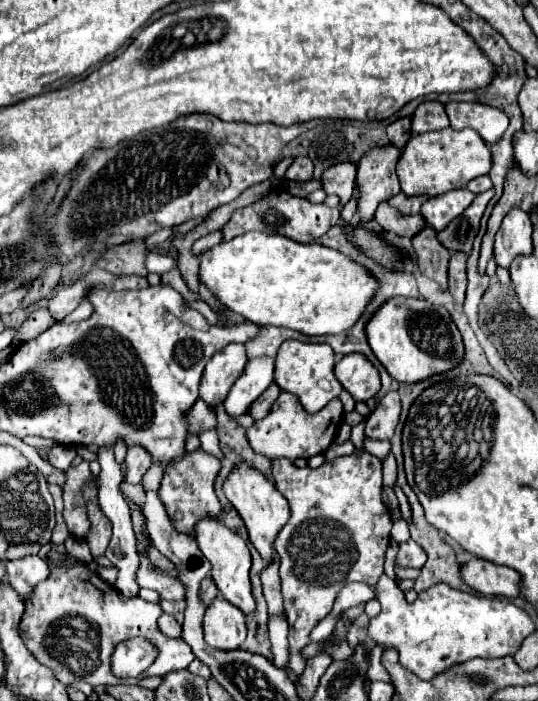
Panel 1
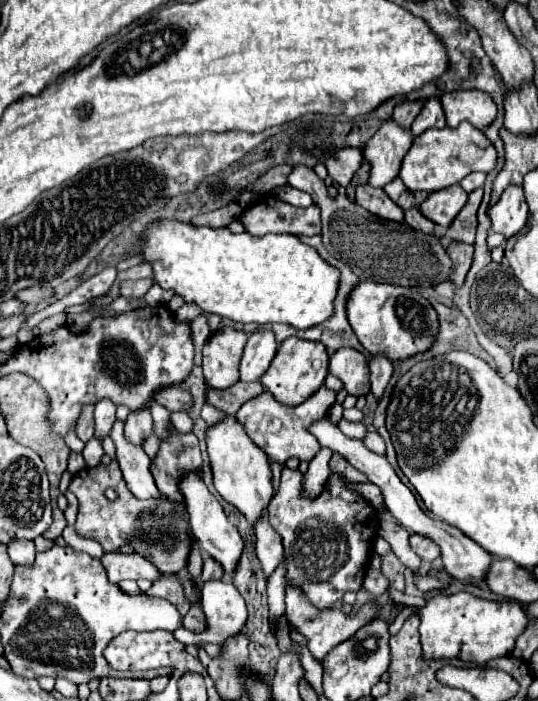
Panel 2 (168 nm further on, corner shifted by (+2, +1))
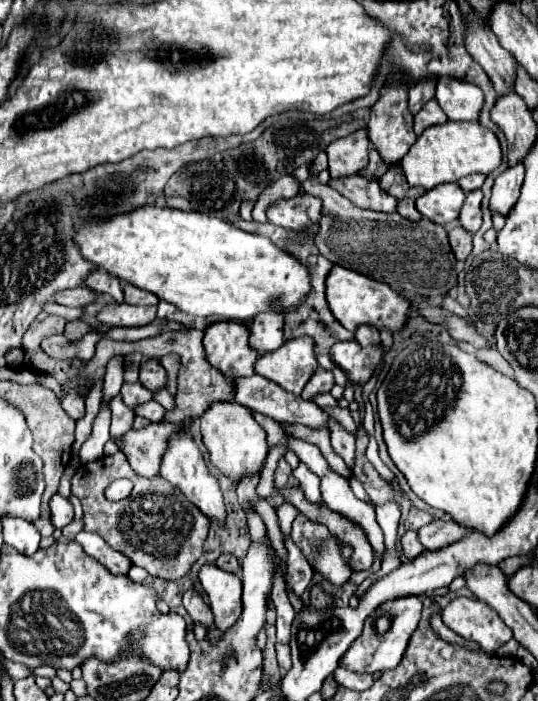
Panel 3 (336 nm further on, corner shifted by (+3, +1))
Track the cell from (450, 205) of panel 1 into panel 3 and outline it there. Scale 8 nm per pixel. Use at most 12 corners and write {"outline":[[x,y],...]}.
{"outline":[[441,184],[417,198],[435,224],[453,222],[465,202],[459,184]]}

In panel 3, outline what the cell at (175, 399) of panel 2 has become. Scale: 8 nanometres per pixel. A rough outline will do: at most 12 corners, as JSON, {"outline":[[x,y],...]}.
{"outline":[[147,360],[139,382],[147,390],[167,388],[167,372],[159,360]]}

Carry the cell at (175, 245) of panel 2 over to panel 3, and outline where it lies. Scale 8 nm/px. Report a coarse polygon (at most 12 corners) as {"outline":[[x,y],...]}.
{"outline":[[145,206],[83,226],[93,264],[193,316],[291,312],[267,236]]}

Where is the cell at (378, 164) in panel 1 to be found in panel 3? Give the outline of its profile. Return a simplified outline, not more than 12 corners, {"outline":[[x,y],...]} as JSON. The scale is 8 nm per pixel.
{"outline":[[401,76],[371,108],[369,140],[387,166],[409,152],[417,136]]}

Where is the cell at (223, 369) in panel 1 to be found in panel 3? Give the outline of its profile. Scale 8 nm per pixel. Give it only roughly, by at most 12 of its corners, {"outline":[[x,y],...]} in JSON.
{"outline":[[241,322],[209,324],[207,362],[231,380],[251,376],[257,354]]}

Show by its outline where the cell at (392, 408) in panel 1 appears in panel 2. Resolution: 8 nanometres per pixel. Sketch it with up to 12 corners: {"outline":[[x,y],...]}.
{"outline":[[374,354],[368,366],[372,372],[372,394],[380,398],[392,376],[392,362]]}

